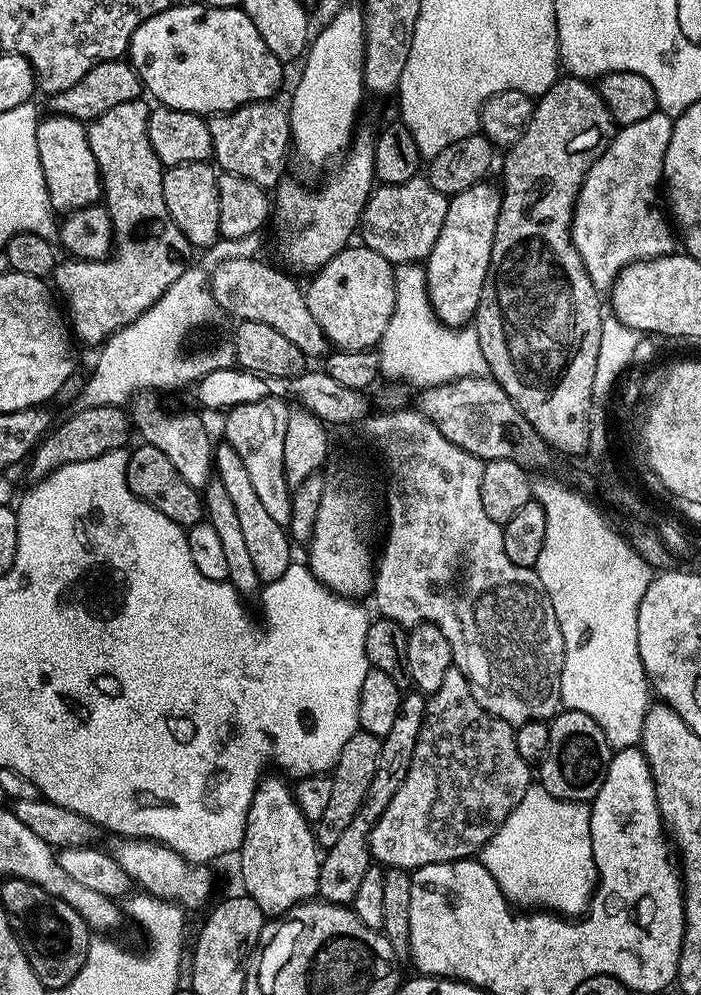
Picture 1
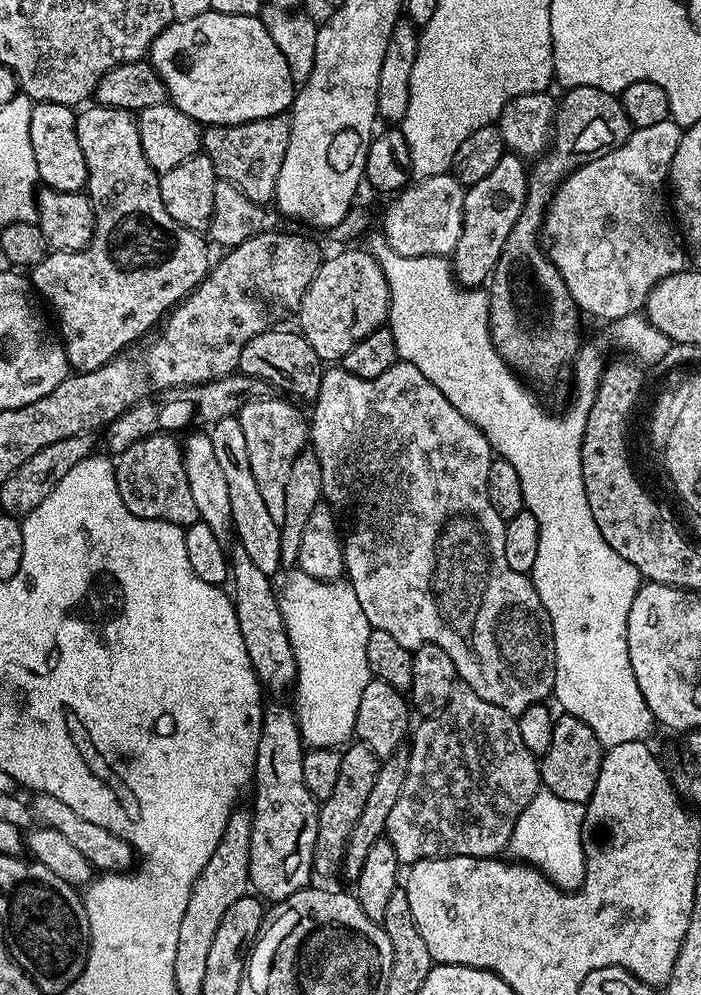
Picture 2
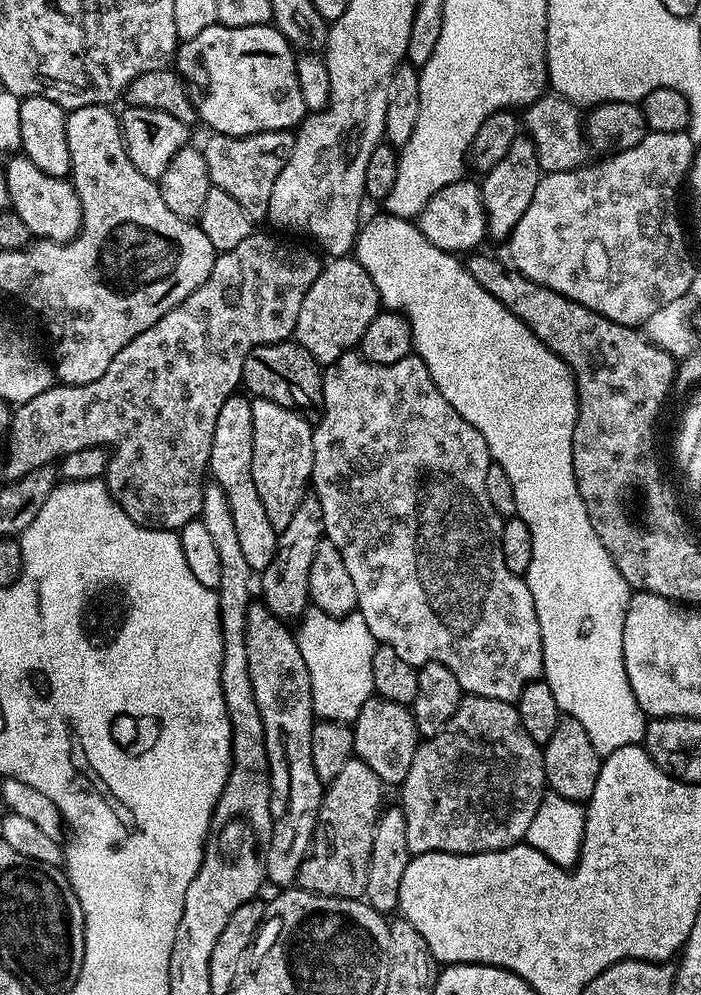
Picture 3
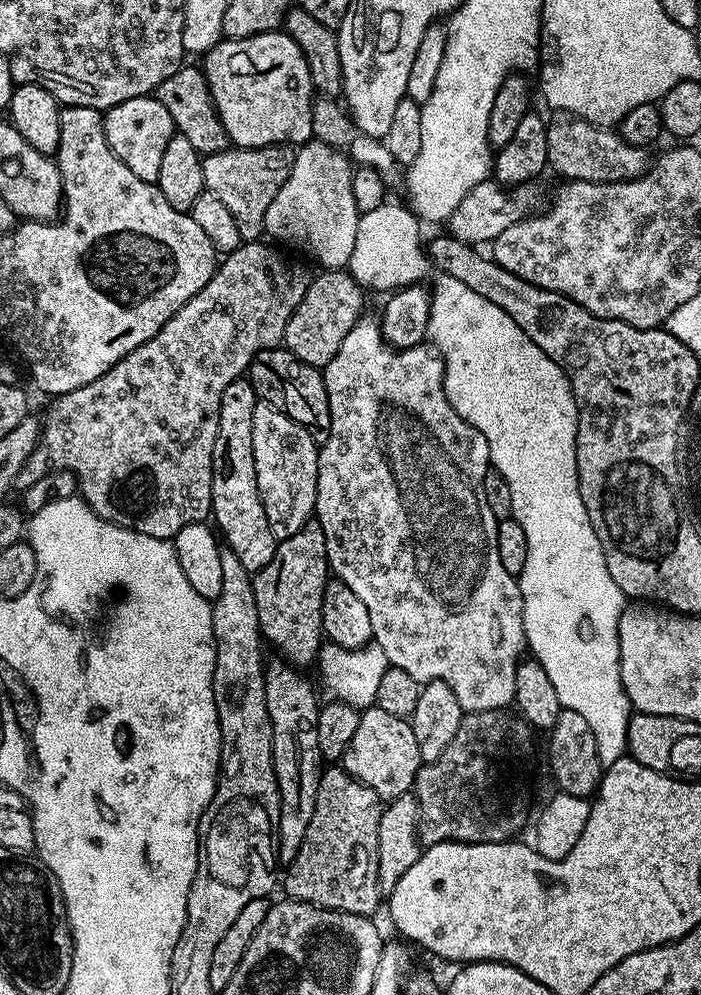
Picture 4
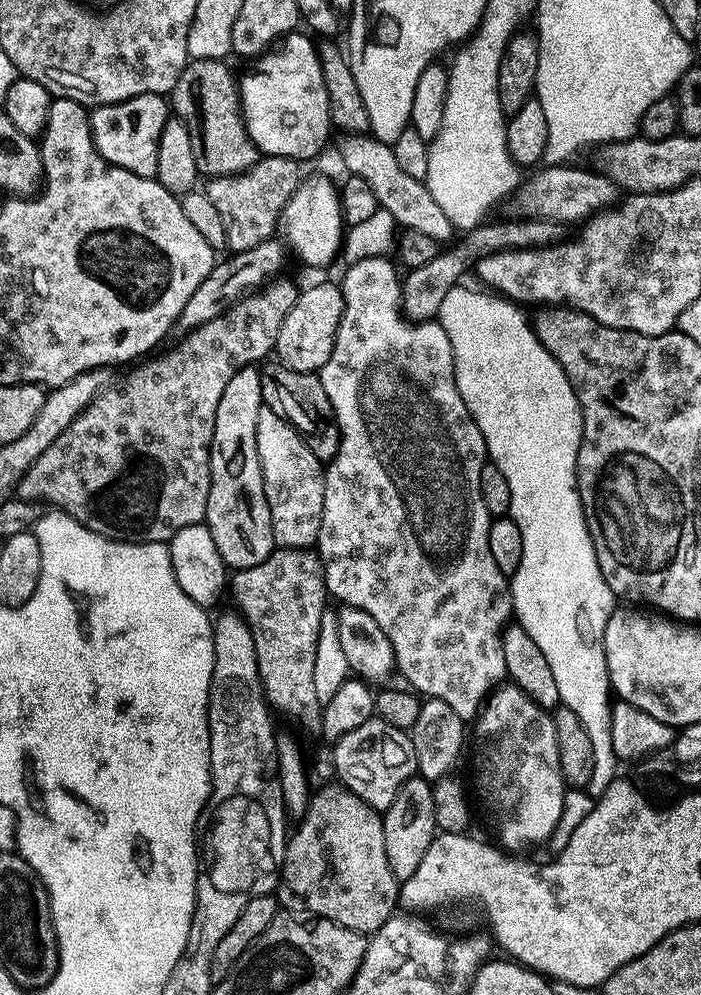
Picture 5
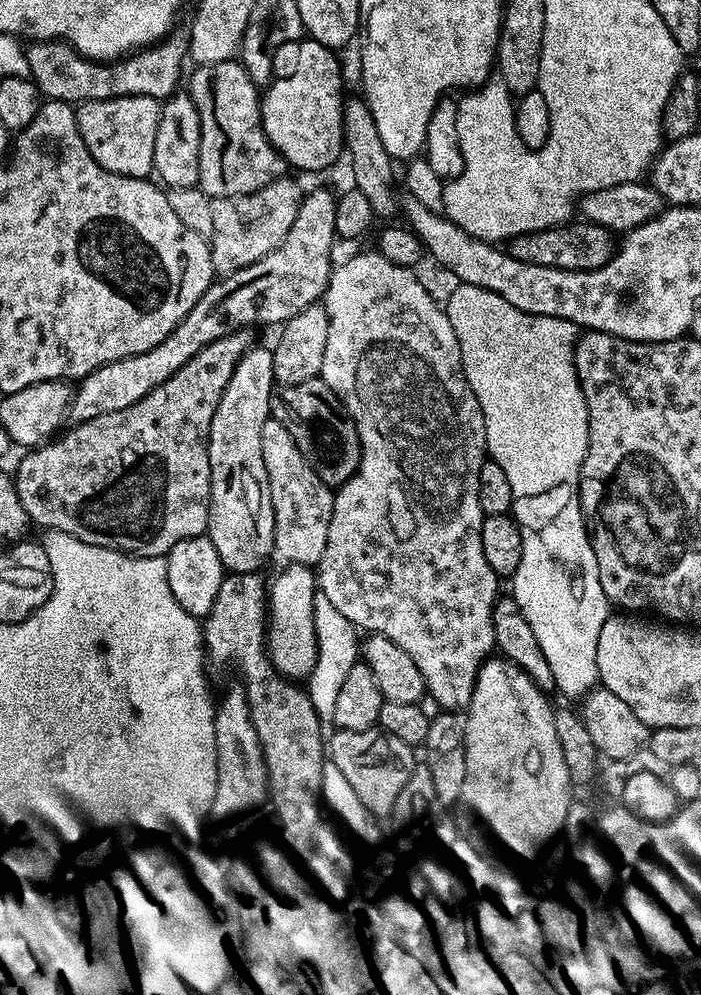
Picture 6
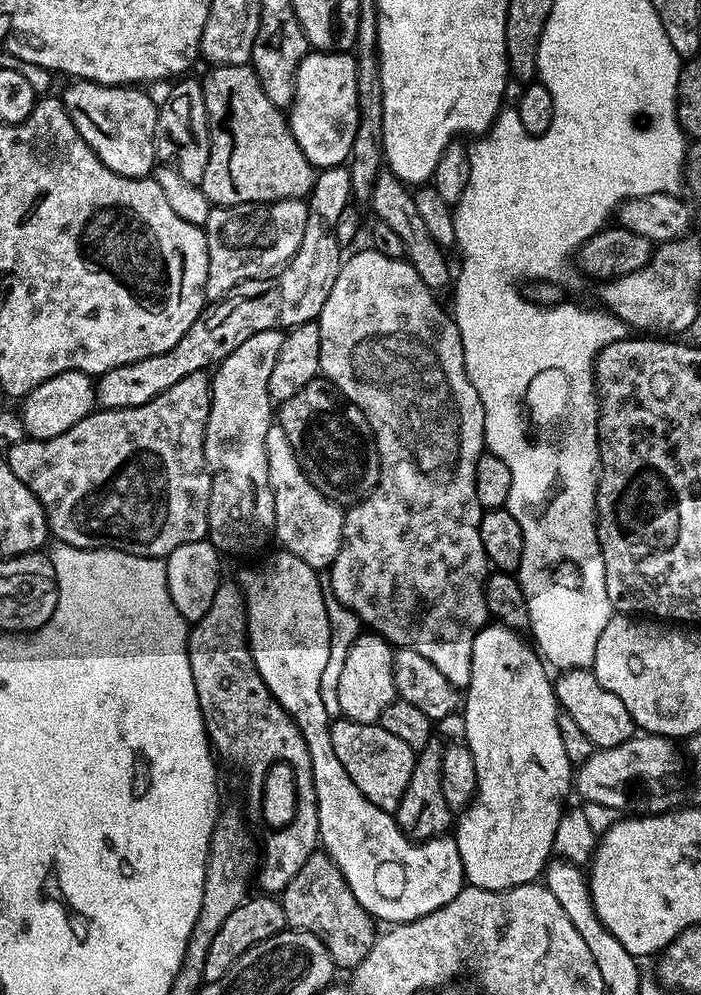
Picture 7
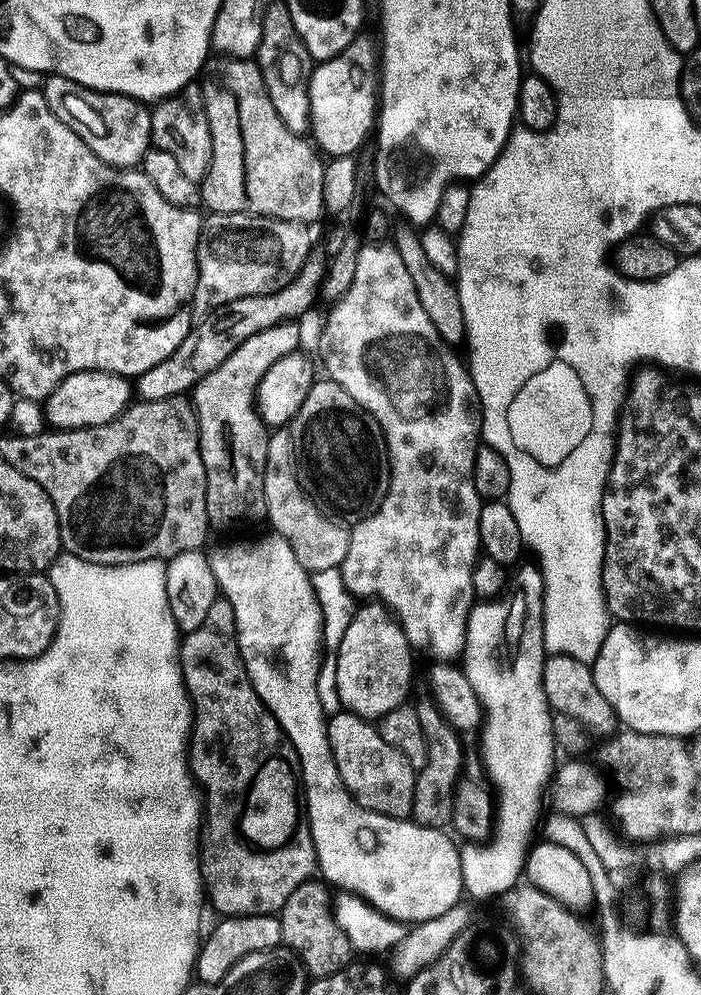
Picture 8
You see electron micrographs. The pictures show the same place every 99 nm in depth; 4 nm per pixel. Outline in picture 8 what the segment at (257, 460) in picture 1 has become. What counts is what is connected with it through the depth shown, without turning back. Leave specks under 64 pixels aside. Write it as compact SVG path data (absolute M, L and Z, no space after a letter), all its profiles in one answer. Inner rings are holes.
M277 427L268 437L264 463L264 489L268 511L267 523L272 524L271 531L275 535L290 542L294 558L302 562L304 569L311 574L318 570L339 568L346 558L349 529L335 524L330 517L323 516L320 513L321 505L304 491L304 485L300 483L298 475L294 438L287 427Z

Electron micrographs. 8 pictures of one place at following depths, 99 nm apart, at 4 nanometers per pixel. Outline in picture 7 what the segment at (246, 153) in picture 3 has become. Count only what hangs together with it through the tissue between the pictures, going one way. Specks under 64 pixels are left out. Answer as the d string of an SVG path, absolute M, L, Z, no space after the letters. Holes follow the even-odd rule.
M303 199L212 207L202 225L208 247L205 297L212 302L225 299L233 290L279 272L298 250L302 234L306 234L307 217Z

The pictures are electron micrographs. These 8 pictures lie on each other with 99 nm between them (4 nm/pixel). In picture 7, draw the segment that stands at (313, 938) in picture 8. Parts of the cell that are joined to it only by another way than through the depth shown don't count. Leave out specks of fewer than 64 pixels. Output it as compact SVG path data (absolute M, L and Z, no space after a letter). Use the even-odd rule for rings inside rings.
M317 850L310 858L306 858L302 870L298 870L298 874L294 874L292 881L284 887L282 903L289 925L317 936L324 943L337 969L355 970L364 960L366 946L371 945L374 939L373 917L354 898L338 866L327 852Z

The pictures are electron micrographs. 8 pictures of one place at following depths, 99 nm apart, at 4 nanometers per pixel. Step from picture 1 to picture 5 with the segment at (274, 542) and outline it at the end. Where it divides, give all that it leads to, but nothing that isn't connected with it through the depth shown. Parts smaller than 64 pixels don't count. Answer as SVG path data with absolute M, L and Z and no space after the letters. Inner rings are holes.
M249 366L238 370L238 374L226 382L226 390L222 390L218 414L214 418L212 481L204 523L210 534L214 534L218 554L222 554L225 565L232 570L258 566L258 562L274 551L270 506L266 502L256 441L258 414L263 407L260 368Z

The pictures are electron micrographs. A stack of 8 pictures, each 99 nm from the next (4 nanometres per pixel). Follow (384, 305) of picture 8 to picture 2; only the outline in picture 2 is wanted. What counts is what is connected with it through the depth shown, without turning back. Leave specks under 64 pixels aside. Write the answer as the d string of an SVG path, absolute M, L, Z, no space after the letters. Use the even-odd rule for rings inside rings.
M397 362L386 370L386 374L378 374L378 378L358 378L350 374L342 366L332 366L325 371L322 386L318 390L318 398L311 405L310 412L310 448L316 453L318 466L322 466L323 499L341 517L348 519L348 532L343 533L344 570L347 583L351 584L354 594L358 594L358 606L362 606L362 614L366 614L368 625L372 629L386 630L402 646L410 650L421 648L424 644L442 646L450 659L454 661L457 677L478 694L478 698L486 698L486 702L494 702L494 706L502 706L511 716L517 717L522 710L535 704L543 704L556 691L556 655L554 654L554 634L550 614L546 614L546 606L542 606L542 598L538 598L538 590L525 573L510 570L506 566L506 521L494 510L488 493L490 466L494 459L492 444L470 423L418 370L418 366Z

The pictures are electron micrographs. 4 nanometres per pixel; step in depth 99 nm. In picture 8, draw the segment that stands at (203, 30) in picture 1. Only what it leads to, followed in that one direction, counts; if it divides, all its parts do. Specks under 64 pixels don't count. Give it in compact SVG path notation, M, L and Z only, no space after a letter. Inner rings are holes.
M364 34L357 35L334 58L321 60L313 67L308 80L308 123L311 139L321 153L329 157L352 156L363 146L368 131L373 131L378 110L378 76L372 73L375 68L377 71L378 52Z

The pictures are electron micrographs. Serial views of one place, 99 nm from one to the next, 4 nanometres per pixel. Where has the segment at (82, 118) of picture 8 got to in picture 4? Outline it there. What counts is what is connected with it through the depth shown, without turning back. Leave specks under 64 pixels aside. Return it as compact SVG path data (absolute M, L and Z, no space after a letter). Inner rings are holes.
M149 94L130 98L107 109L103 118L104 133L110 150L114 150L114 154L118 154L118 158L126 162L126 166L130 166L130 171L138 174L142 182L155 184L158 170L162 166L162 153L166 150L170 138L177 135L176 124L170 118L170 110L166 110L166 106L162 106L162 102L158 102L155 95Z

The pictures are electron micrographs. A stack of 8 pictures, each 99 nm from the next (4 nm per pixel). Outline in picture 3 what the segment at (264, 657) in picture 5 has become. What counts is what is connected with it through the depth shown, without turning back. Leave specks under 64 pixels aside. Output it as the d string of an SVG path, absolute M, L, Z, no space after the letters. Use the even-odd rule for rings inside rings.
M306 494L290 518L286 530L279 532L276 538L274 562L259 573L258 592L262 602L279 620L296 622L310 607L310 565L314 562L314 550L318 550L321 540L325 539L322 522L322 506L314 494Z

